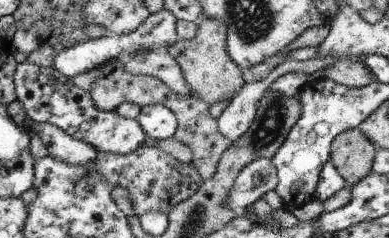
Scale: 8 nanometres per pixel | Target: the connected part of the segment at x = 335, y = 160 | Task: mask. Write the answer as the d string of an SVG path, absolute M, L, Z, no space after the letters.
M357 127L335 137L330 161L346 184L355 186L372 171L373 155L373 143Z

